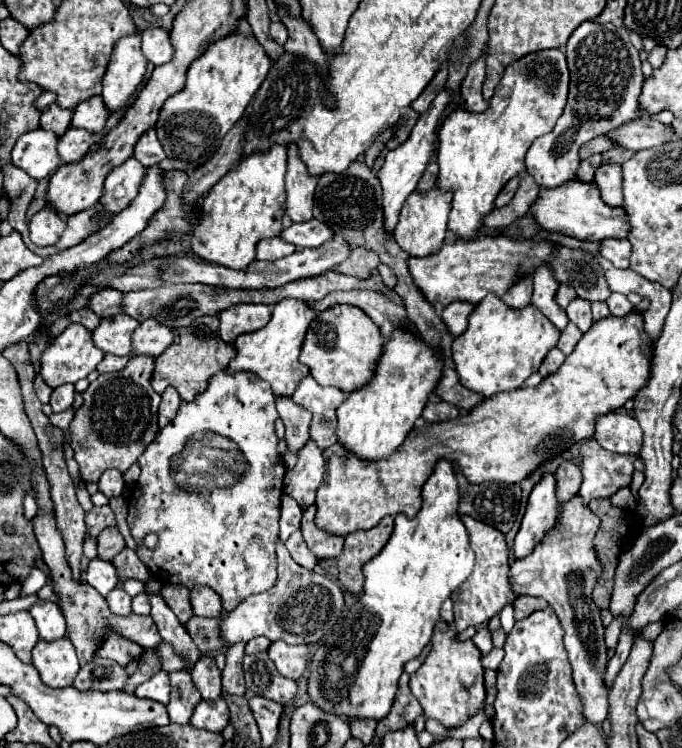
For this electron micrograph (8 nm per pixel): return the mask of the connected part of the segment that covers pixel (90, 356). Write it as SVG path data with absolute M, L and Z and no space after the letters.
M77 323L69 325L43 351L43 355L41 355L41 377L51 389L55 389L59 385L65 385L65 383L77 383L79 379L85 379L97 367L97 363L101 363L103 355L105 353L93 345L91 331L87 331L85 327L81 327Z

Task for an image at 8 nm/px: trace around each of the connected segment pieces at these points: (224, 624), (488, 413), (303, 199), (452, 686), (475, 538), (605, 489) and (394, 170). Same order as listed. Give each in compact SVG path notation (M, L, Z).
M277 541L277 573L279 577L269 591L251 595L235 609L223 613L219 621L219 635L227 645L241 641L247 643L261 635L271 641L285 641L289 645L309 645L325 637L335 625L335 617L341 617L345 601L339 585L327 575L309 571L295 563L281 541Z
M629 313L625 317L607 317L603 321L595 321L587 333L579 339L573 353L565 359L557 373L543 379L535 389L521 387L511 393L497 393L481 401L477 407L459 419L447 419L423 427L413 427L403 445L389 455L389 459L367 461L359 459L355 453L349 453L343 443L335 443L323 451L325 457L325 483L317 491L317 527L335 533L349 535L353 531L375 527L385 515L405 513L409 519L417 515L421 509L421 489L435 469L437 461L447 459L455 463L469 483L483 481L503 481L503 483L521 483L529 477L539 465L567 451L569 445L589 439L593 435L593 419L599 413L609 413L625 405L625 401L633 399L637 391L649 381L649 363L653 357L653 349L649 343L649 335L645 335L643 319L639 313Z
M289 147L289 161L287 161L287 175L285 175L285 189L287 189L287 215L293 223L305 223L313 219L313 193L315 181L319 177L311 177L307 167L301 163L297 155L297 147Z
M439 621L431 637L431 651L419 671L411 675L409 685L427 719L437 719L447 729L459 727L485 705L481 651L473 647L473 641L459 641L457 633L447 623Z
M461 515L461 521L467 527L471 549L475 551L475 567L473 567L473 575L461 587L457 587L457 591L453 591L453 595L451 595L457 631L463 631L469 625L473 625L473 627L487 625L487 621L493 615L497 615L507 603L515 601L515 593L509 587L509 579L507 579L509 549L507 549L505 537L497 529L493 529L481 521L475 521L469 515Z
M590 438L581 445L581 473L583 483L579 489L579 497L587 505L597 497L611 497L623 487L629 487L633 479L633 463L639 455L619 455L609 453Z
M439 91L439 95L433 99L431 107L421 113L421 117L417 119L417 125L413 127L409 139L405 143L401 143L397 149L389 151L385 155L385 163L379 171L379 181L381 181L381 187L383 187L383 231L387 235L393 235L393 229L397 225L397 219L399 219L399 209L405 201L405 197L409 193L413 193L417 189L417 183L435 151L435 143L437 143L437 119L441 117L441 111L445 111L445 107L449 105L449 91Z

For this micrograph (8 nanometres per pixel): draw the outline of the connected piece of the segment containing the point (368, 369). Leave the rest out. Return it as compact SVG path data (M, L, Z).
M333 305L317 313L301 345L299 361L309 367L313 379L321 385L339 387L343 393L363 387L373 377L373 363L381 357L385 339L379 327L355 305Z

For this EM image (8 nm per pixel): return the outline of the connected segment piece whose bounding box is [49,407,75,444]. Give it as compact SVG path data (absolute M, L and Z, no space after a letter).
M72 407L65 410L63 413L52 413L49 416L50 422L53 426L59 427L62 429L65 433L65 439L70 444L71 443L71 437L68 432L69 425L71 421L73 420L73 417L75 415L75 411Z

